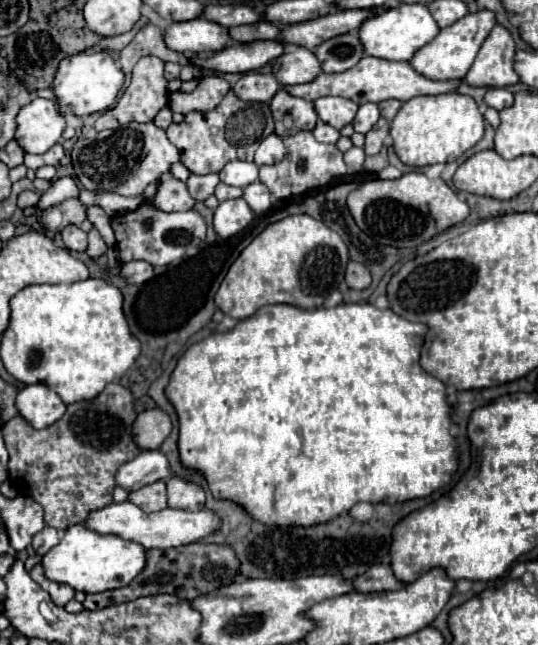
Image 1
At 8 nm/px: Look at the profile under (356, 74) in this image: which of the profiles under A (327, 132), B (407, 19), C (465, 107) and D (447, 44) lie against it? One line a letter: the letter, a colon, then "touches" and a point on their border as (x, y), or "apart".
A: apart
B: touches (386, 58)
C: touches (428, 95)
D: touches (430, 78)

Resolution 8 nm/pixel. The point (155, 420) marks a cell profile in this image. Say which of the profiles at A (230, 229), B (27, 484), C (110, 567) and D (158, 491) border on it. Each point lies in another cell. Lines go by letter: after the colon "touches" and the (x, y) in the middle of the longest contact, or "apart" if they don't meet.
A: apart
B: touches (132, 433)
C: apart
D: apart

